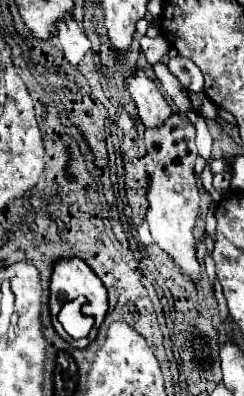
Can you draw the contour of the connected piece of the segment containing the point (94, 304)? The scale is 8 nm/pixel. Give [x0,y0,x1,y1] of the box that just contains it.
[49,258,107,348]

